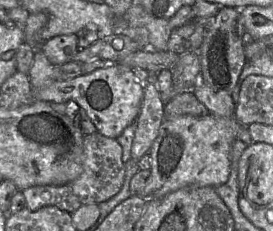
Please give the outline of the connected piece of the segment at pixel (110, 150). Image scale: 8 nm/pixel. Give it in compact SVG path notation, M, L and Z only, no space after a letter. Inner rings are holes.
M100 133L84 136L83 172L74 181L65 185L32 186L22 191L27 208L37 211L42 207L56 206L69 213L75 212L82 205L100 204L115 196L121 189L124 180L124 163L122 147L115 138Z

